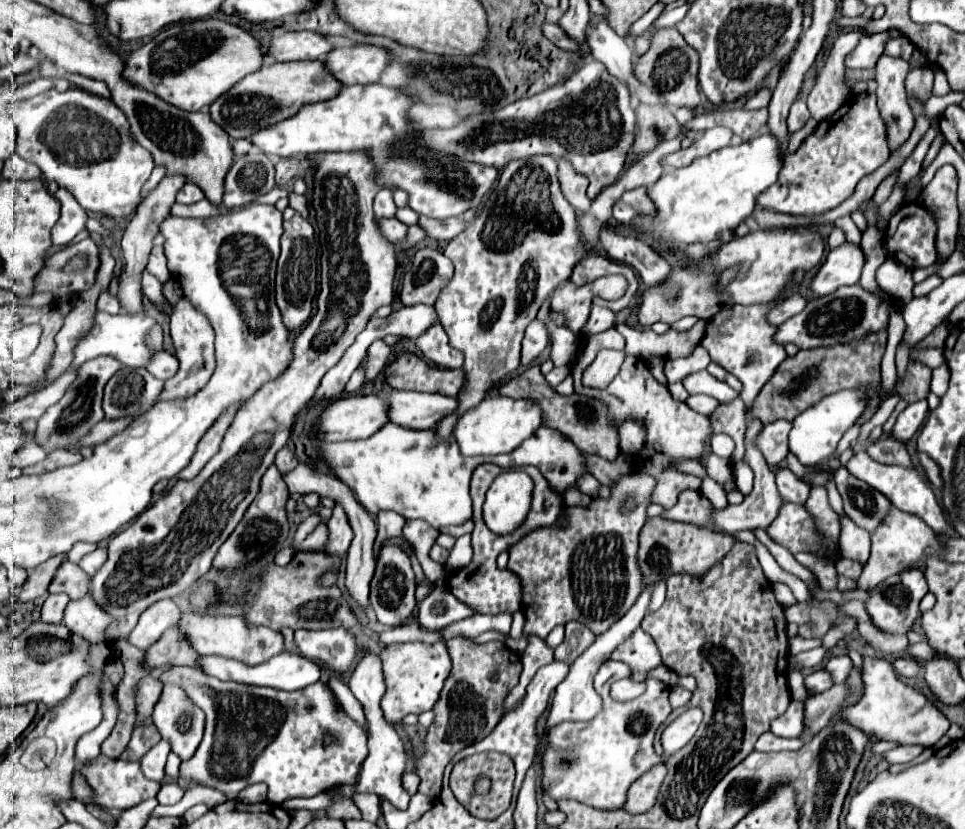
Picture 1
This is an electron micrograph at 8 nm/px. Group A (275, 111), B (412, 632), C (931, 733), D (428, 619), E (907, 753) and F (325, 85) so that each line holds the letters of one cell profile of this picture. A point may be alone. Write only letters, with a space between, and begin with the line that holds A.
A F
B
C
D
E

